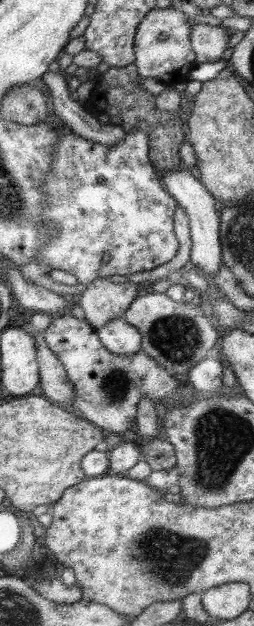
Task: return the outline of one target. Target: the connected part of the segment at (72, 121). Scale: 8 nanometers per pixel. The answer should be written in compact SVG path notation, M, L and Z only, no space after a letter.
M64 53L58 58L62 72L46 73L42 76L42 80L48 86L50 95L52 95L52 105L54 112L62 122L64 122L74 134L82 136L84 139L94 140L100 144L116 144L118 140L122 140L123 134L126 132L120 126L105 125L99 123L89 109L85 109L81 105L63 78L64 70L73 63L73 56Z

